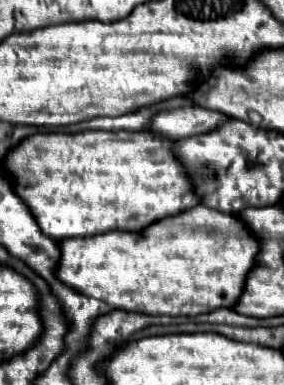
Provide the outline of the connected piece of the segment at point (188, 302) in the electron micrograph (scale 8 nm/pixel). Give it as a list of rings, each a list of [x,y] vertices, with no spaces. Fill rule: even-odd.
[[[193,206],[171,218],[155,220],[139,232],[111,230],[91,238],[65,238],[59,242],[59,250],[61,258],[57,262],[55,276],[77,294],[97,298],[113,310],[151,316],[197,316],[215,308],[231,308],[237,302],[243,282],[255,262],[257,240],[237,216],[205,206]]]

